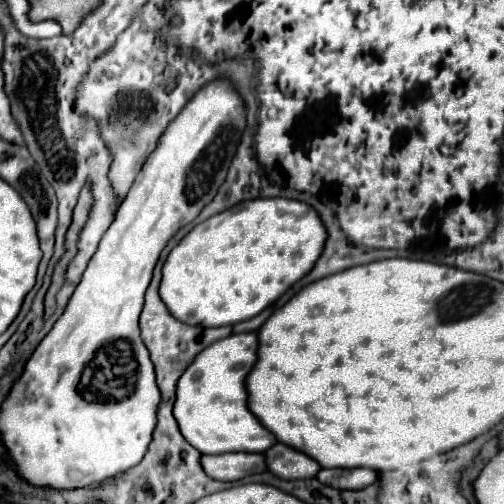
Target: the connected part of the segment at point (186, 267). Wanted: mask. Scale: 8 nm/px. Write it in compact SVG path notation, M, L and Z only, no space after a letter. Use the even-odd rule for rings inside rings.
M255 198L197 224L167 256L159 294L169 312L191 326L231 326L249 320L277 302L295 282L309 274L327 242L325 224L315 208L291 198Z

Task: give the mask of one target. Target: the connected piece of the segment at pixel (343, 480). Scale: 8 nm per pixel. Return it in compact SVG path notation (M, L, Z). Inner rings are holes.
M333 468L333 470L319 470L317 478L337 490L355 490L367 488L377 482L379 474L371 468Z

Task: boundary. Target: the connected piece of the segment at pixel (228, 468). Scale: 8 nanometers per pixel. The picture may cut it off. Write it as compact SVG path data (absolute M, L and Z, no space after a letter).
M247 452L203 456L201 464L211 478L223 480L223 482L235 482L245 476L261 474L267 470L263 454L247 454Z

